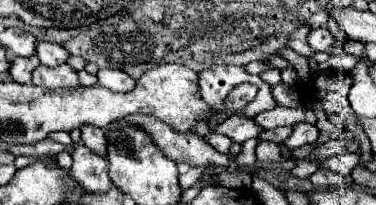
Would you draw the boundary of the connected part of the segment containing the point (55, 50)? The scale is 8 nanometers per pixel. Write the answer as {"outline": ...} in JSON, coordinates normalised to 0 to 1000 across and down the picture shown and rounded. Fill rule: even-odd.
{"outline":[[[98,210],[93,268],[104,278],[109,317],[120,317],[120,327],[168,317],[178,298],[178,278],[184,278],[178,239],[162,229],[162,220],[146,220],[146,210]]]}

